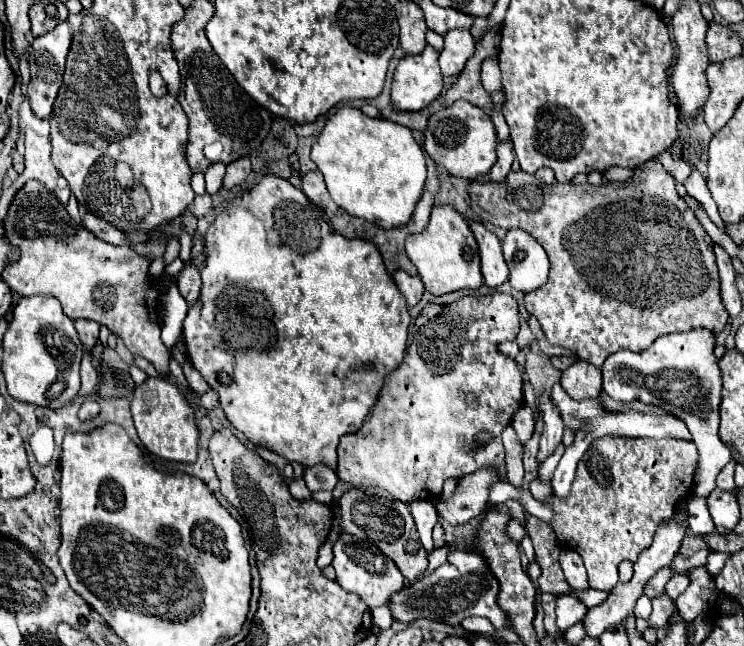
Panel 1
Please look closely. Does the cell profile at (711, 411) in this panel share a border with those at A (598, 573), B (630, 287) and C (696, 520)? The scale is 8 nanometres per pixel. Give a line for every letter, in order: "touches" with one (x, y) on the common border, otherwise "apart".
A: touches (696, 464)
B: touches (656, 339)
C: touches (699, 495)

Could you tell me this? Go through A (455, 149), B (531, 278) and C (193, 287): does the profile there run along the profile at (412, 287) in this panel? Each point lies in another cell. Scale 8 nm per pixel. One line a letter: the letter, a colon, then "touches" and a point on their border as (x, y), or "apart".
A: apart
B: apart
C: apart

